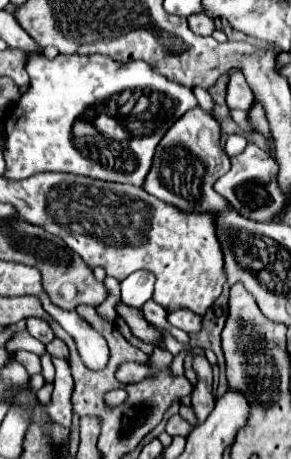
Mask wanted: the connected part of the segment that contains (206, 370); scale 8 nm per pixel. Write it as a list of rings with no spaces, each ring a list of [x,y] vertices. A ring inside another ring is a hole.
[[[204,355],[193,356],[193,369],[196,373],[196,389],[191,393],[191,407],[195,412],[198,424],[203,421],[203,415],[208,415],[214,409],[212,367]]]

